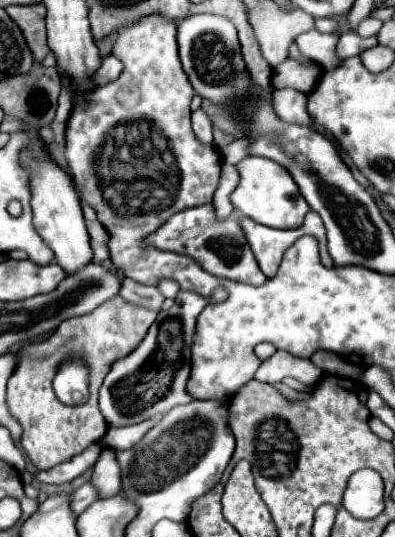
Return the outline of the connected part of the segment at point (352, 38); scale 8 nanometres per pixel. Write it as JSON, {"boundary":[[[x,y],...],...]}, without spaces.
{"boundary":[[[345,32],[341,34],[336,46],[336,53],[340,59],[344,59],[346,55],[354,57],[358,55],[360,51],[368,49],[368,47],[374,47],[376,45],[376,37],[360,38],[357,33]]]}

